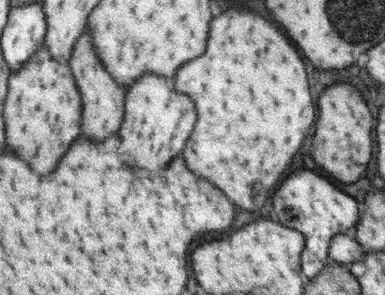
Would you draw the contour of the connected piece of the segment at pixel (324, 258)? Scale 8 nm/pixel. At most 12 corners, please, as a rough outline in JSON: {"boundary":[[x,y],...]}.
{"boundary":[[298,169],[274,193],[280,224],[305,236],[302,268],[328,265],[330,240],[354,237],[358,203]]}

